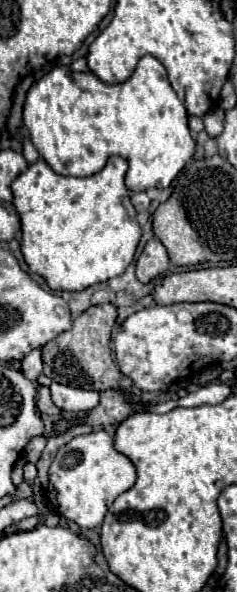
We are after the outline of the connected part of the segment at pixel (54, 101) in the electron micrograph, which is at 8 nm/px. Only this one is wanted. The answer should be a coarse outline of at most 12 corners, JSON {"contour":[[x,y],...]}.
{"contour":[[57,65],[23,123],[61,175],[111,155],[131,191],[165,189],[195,155],[165,67],[117,85]]}

